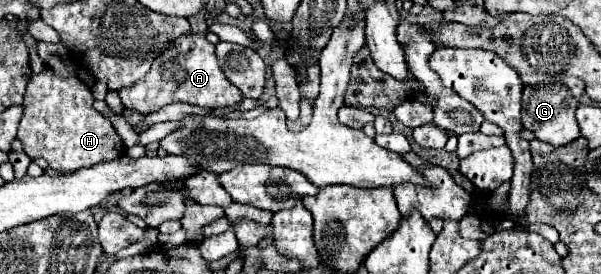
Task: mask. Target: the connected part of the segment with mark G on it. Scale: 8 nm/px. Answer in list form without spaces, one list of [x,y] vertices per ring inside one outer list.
[[[551,76],[541,84],[527,84],[523,90],[523,108],[521,108],[521,124],[525,130],[531,130],[533,136],[551,146],[565,146],[571,140],[579,138],[579,126],[575,122],[575,110],[579,106],[579,98],[585,92],[585,86],[575,76]]]

